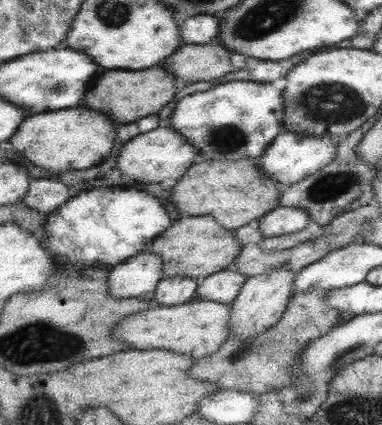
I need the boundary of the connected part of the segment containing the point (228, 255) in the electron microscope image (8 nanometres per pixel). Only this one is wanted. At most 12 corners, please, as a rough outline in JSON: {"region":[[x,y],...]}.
{"region":[[179,217],[146,250],[161,279],[230,268],[241,247],[214,217]]}

